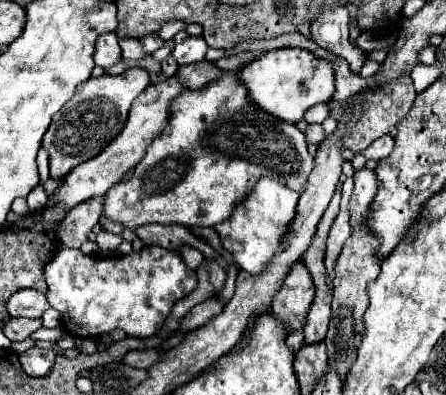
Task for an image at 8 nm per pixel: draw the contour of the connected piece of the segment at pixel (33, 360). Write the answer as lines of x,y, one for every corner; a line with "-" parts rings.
37,346
19,356
19,362
21,362
23,370
29,376
45,376
45,374
49,374
49,370
53,366
53,360
55,360
53,350
41,350

